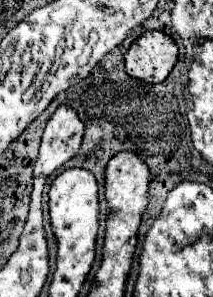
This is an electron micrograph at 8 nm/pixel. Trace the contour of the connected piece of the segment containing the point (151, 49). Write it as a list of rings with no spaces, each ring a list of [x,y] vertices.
[[[144,32],[132,42],[124,56],[126,74],[148,84],[160,84],[174,68],[178,60],[178,46],[174,40],[160,32]]]

